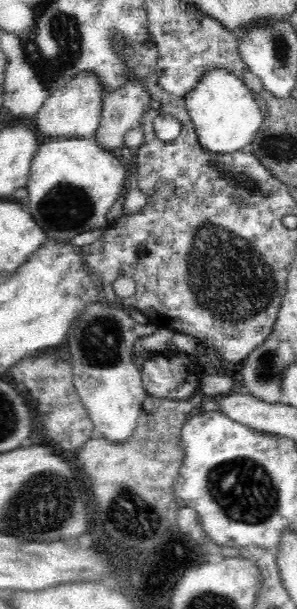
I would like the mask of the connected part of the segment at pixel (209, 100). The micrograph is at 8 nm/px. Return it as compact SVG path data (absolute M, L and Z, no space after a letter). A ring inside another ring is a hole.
M218 66L209 70L208 73L202 74L200 81L184 95L183 99L199 137L200 145L204 147L204 150L211 151L212 154L232 154L236 150L244 151L245 146L252 143L255 133L263 122L263 110L260 109L255 94L247 85L244 85L242 78L237 74L230 73L223 66Z

